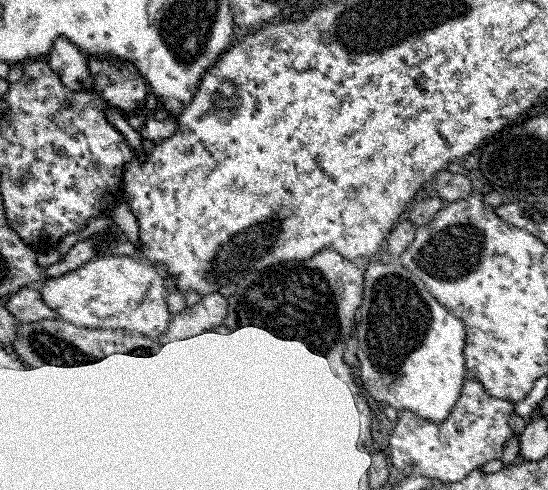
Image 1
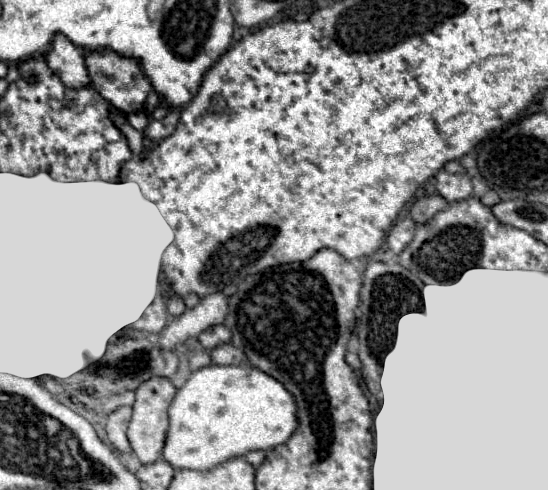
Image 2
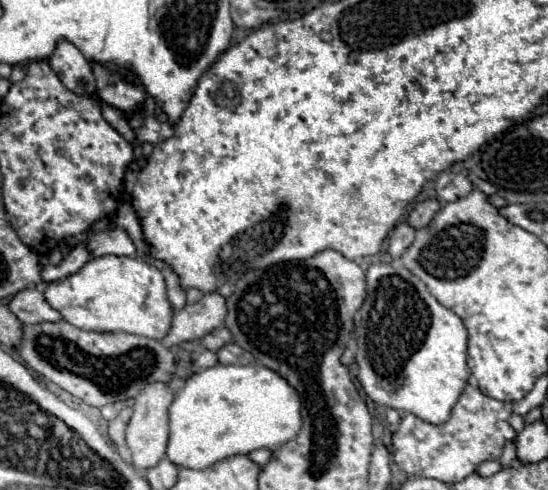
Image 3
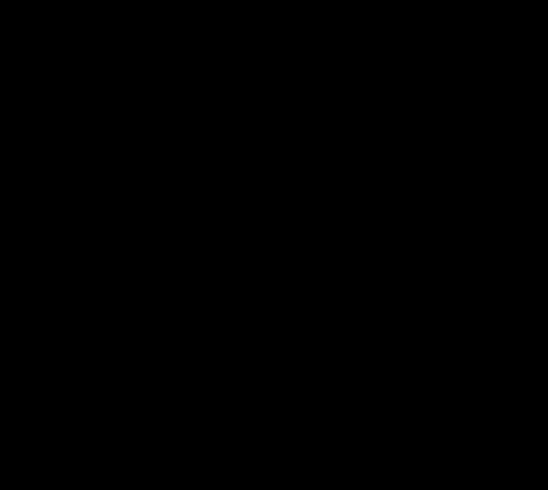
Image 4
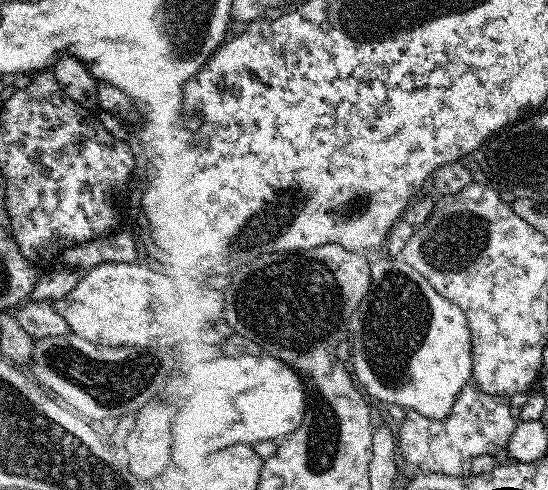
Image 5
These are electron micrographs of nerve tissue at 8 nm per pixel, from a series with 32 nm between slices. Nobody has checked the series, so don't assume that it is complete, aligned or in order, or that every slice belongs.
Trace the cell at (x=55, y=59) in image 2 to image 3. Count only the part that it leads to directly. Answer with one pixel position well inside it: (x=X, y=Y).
(x=73, y=69)

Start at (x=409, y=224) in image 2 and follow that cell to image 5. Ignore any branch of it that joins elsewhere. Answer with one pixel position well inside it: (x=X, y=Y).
(x=402, y=235)

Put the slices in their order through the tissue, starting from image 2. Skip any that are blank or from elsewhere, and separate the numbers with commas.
2, 1, 3, 5

